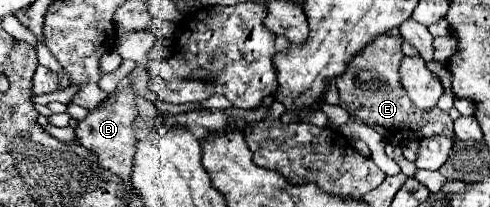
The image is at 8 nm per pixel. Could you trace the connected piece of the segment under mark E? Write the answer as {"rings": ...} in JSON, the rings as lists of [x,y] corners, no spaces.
{"rings":[[[385,34],[353,58],[353,62],[347,68],[347,74],[335,80],[339,88],[339,106],[345,108],[355,120],[361,120],[373,130],[377,130],[385,138],[385,142],[393,146],[401,146],[409,140],[421,140],[435,134],[455,138],[451,130],[453,120],[447,112],[443,112],[441,108],[437,108],[437,114],[435,108],[419,110],[403,90],[399,82],[399,62],[403,60],[401,42],[401,36]]]}

